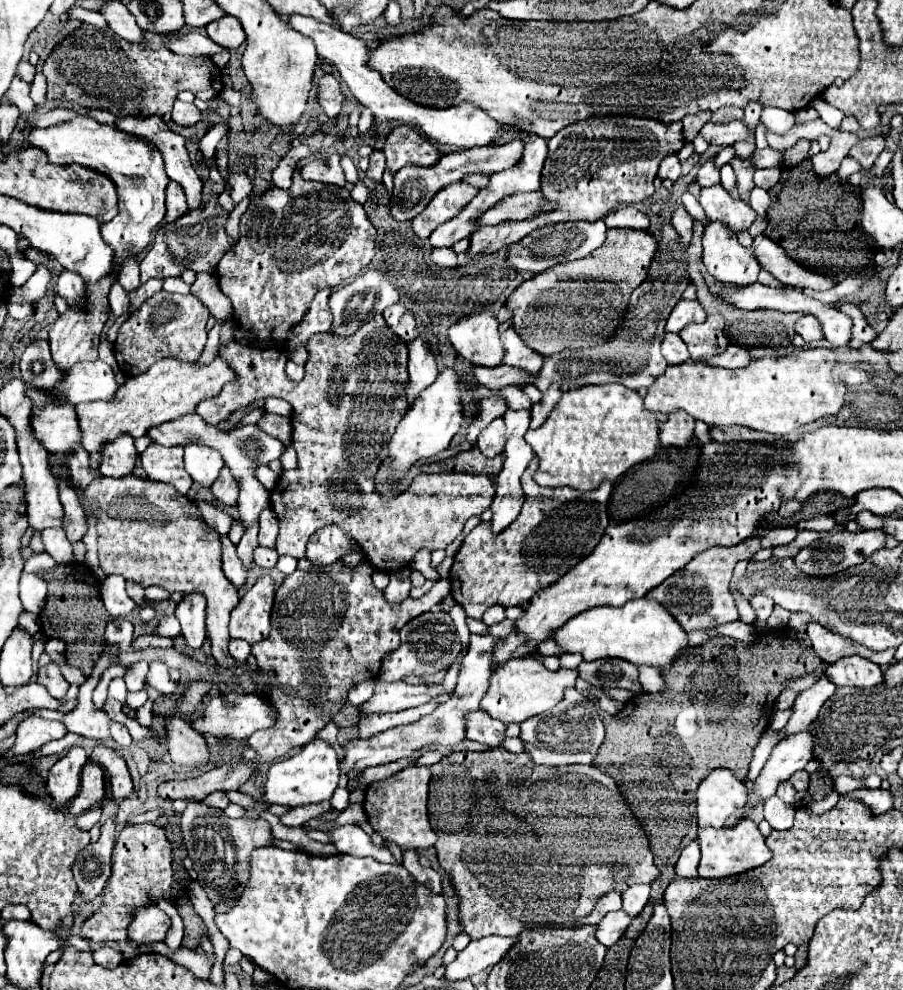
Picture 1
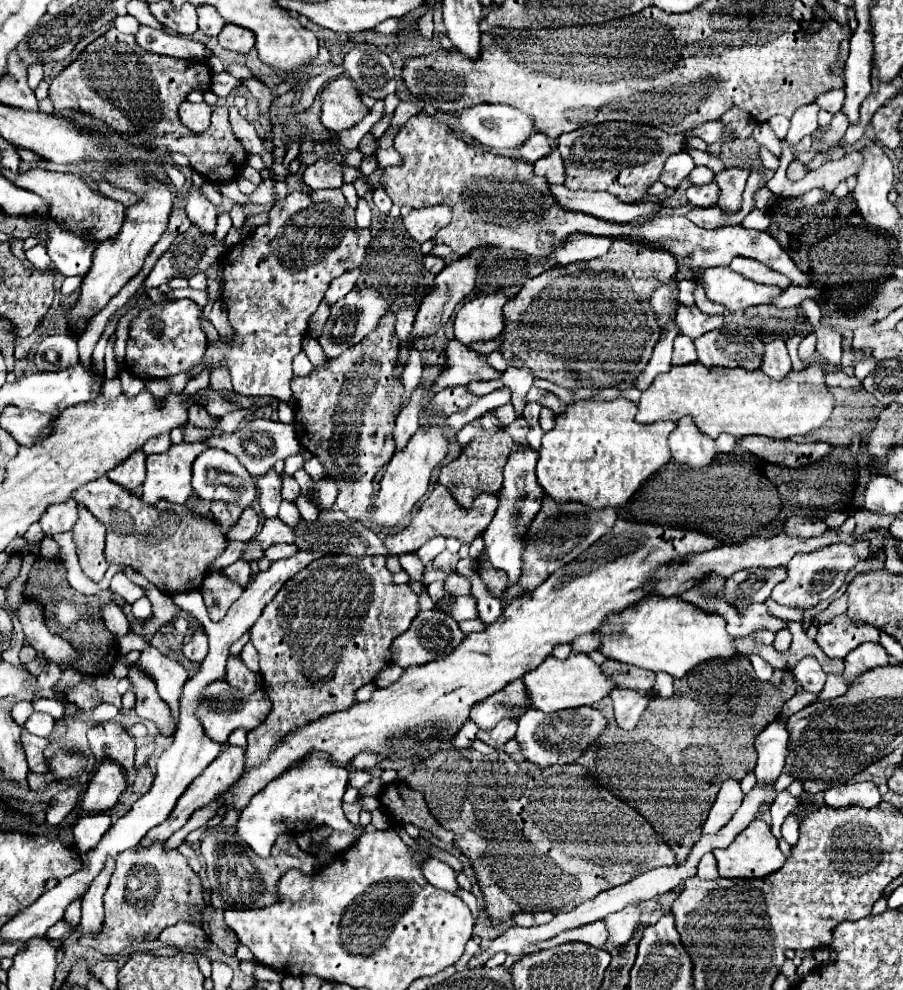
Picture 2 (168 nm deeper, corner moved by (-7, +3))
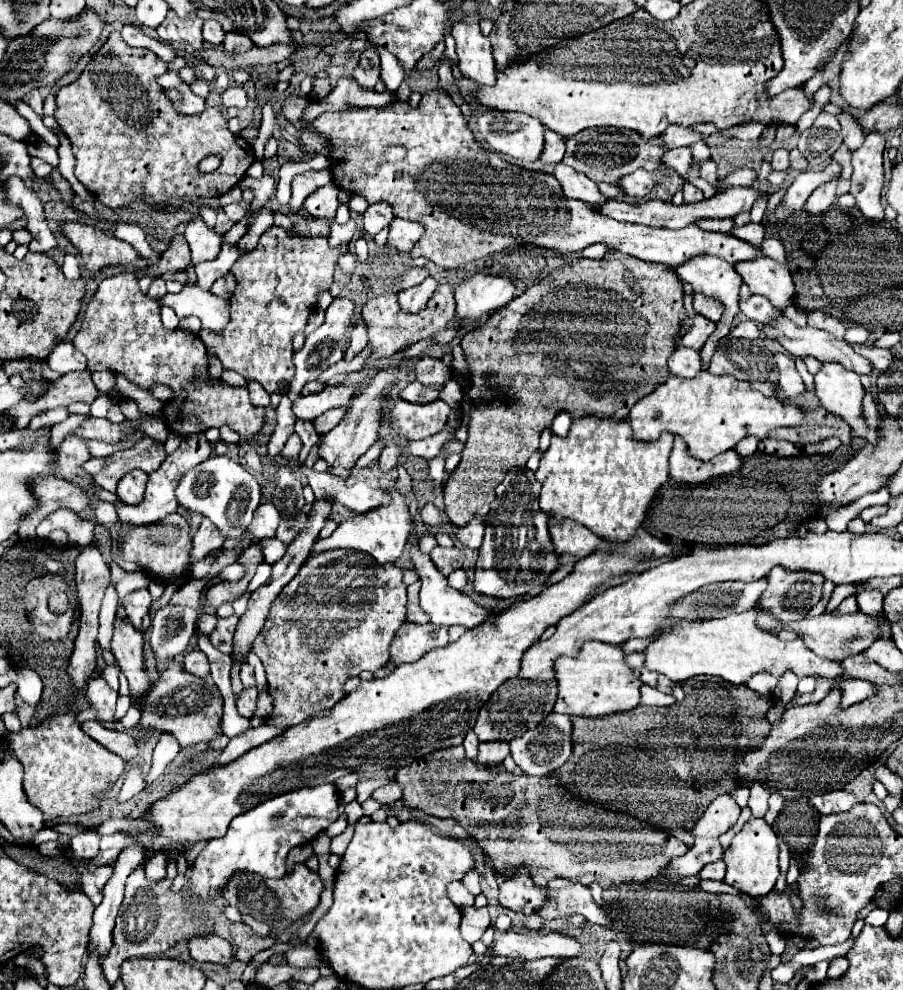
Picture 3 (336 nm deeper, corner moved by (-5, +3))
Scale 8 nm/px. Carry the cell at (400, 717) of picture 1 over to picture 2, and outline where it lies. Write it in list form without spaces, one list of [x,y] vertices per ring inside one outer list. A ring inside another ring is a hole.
[[[360,753],[360,755],[356,755],[356,757],[352,759],[350,767],[352,767],[354,771],[370,771],[370,769],[376,767],[376,763],[378,763],[376,755],[372,755],[372,753]]]

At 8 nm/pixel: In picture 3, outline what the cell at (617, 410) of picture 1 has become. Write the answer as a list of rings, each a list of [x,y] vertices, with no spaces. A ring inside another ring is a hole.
[[[598,415],[572,419],[566,437],[552,435],[552,443],[544,451],[536,471],[536,479],[542,483],[540,509],[544,513],[554,513],[560,519],[574,519],[606,541],[628,541],[646,519],[646,511],[658,487],[668,481],[668,455],[672,451],[672,441],[674,435],[670,433],[662,433],[656,441],[638,441],[632,435],[632,425],[628,419],[610,419]]]

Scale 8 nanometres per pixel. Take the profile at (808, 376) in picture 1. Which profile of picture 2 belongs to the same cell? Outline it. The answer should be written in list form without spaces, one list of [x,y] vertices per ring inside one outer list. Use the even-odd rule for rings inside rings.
[[[690,363],[660,373],[640,399],[636,413],[638,423],[676,423],[680,417],[690,415],[696,427],[710,439],[716,439],[720,433],[734,437],[766,435],[772,439],[806,435],[822,427],[834,409],[834,399],[824,383],[822,363],[810,363],[802,373],[792,371],[782,381],[774,381],[762,371],[746,371],[740,367],[708,369],[702,363]]]

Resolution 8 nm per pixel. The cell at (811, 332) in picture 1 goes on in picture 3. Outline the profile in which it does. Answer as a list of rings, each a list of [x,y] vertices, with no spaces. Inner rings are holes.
[[[822,363],[820,371],[814,375],[816,395],[828,411],[840,415],[854,431],[854,435],[864,437],[868,445],[876,443],[876,429],[868,427],[862,419],[862,397],[864,387],[860,377],[840,363]]]

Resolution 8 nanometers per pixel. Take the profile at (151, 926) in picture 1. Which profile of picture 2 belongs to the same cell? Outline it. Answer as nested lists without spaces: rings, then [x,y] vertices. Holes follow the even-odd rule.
[[[176,923],[172,927],[166,927],[160,933],[160,943],[178,947],[178,949],[192,949],[204,953],[208,949],[208,935],[202,927],[192,925],[192,923]]]

